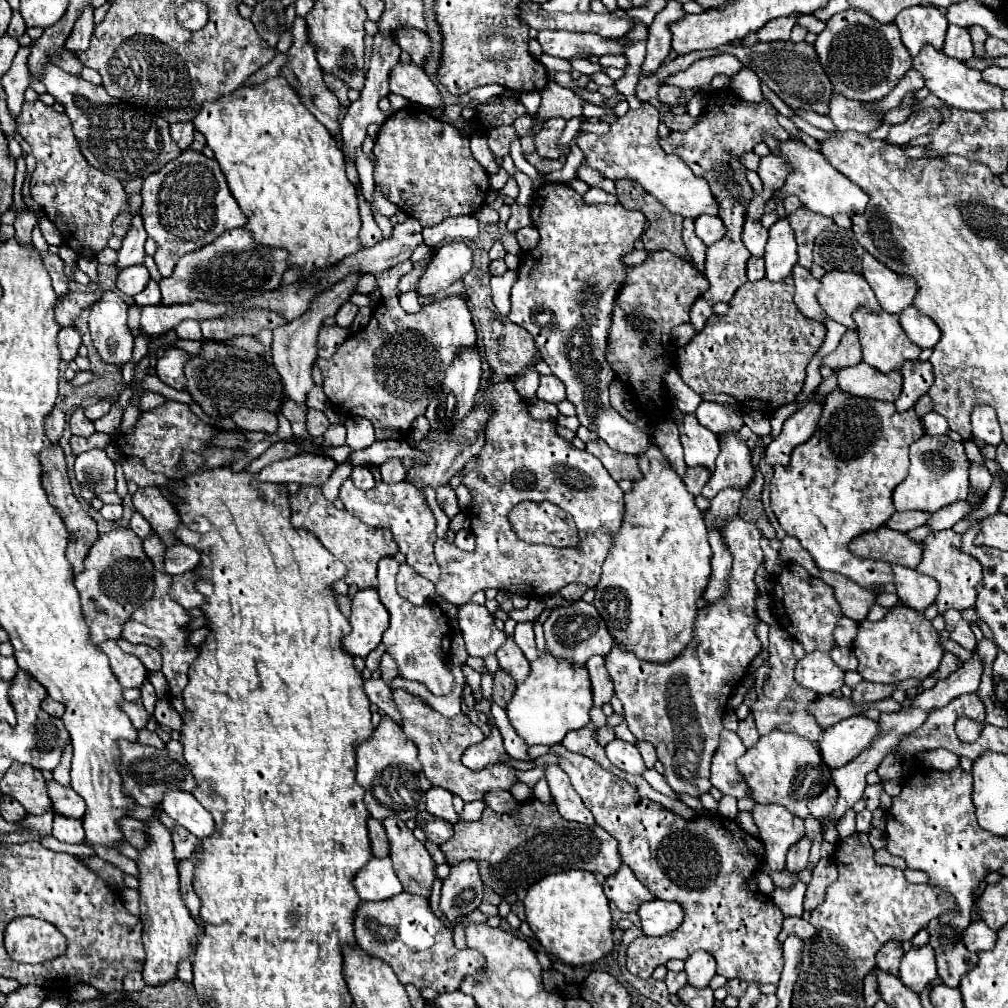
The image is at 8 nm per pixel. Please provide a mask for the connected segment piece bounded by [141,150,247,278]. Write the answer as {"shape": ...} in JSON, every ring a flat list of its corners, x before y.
{"shape":[[183,150,179,158,165,164,157,174,143,182,141,216,147,234,157,242,155,262,163,278,173,274,181,256,211,244,219,234,247,224,247,216,231,196,225,176,215,158,205,158,201,152]]}

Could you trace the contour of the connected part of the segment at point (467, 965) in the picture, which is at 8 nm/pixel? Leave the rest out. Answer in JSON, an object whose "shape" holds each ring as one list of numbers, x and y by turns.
{"shape":[[401,892,399,896,393,896,393,898,383,900,383,902,361,902,361,906,355,912,355,922,353,924,355,924,357,944,367,954,373,954,373,956,381,958,383,962,387,962,403,984,415,984,417,988,429,986,435,992,453,992,453,990,459,988,461,978,464,978,468,973,475,976,479,972,487,970,485,956,479,950,471,950,471,948,459,950,455,948,453,932,435,916,435,912,431,910,429,900,421,898,417,894]]}

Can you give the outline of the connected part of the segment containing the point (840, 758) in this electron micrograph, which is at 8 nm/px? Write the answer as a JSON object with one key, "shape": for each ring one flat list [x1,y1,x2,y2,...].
{"shape":[[863,714,845,718,823,732,819,740,821,756,827,766,841,768,867,750,879,736,879,720,871,720]]}

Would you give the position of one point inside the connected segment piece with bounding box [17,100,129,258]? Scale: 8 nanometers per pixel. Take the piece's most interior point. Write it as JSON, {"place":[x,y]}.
{"place":[82,202]}

